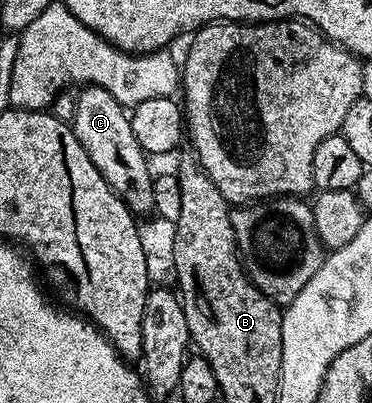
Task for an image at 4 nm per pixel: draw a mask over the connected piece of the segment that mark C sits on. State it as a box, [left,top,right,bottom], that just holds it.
[73,86,153,213]

